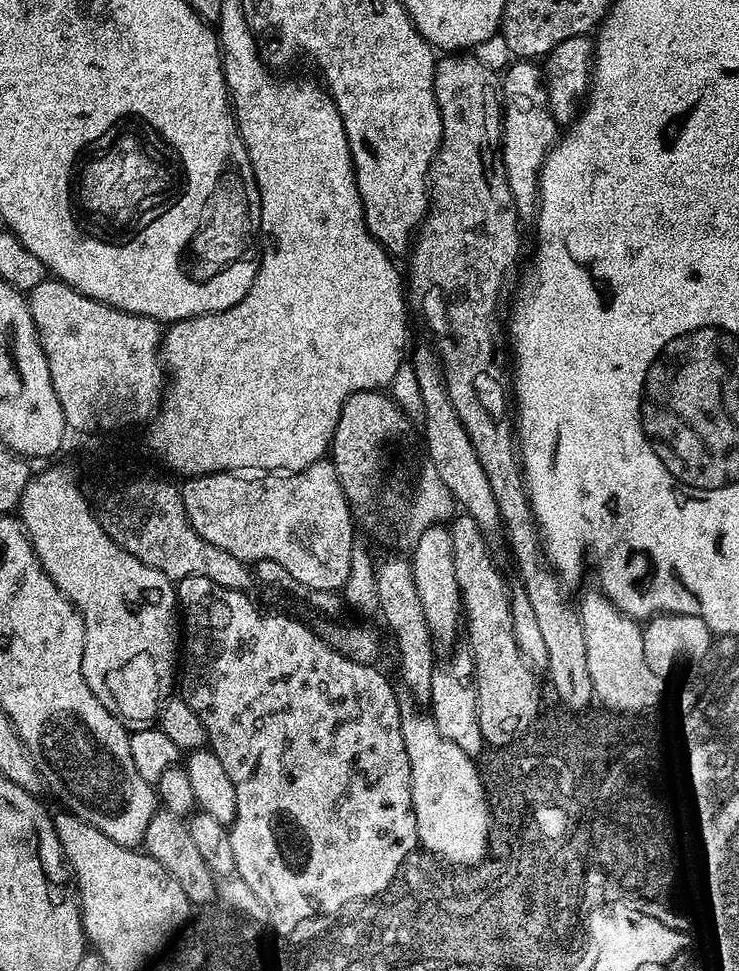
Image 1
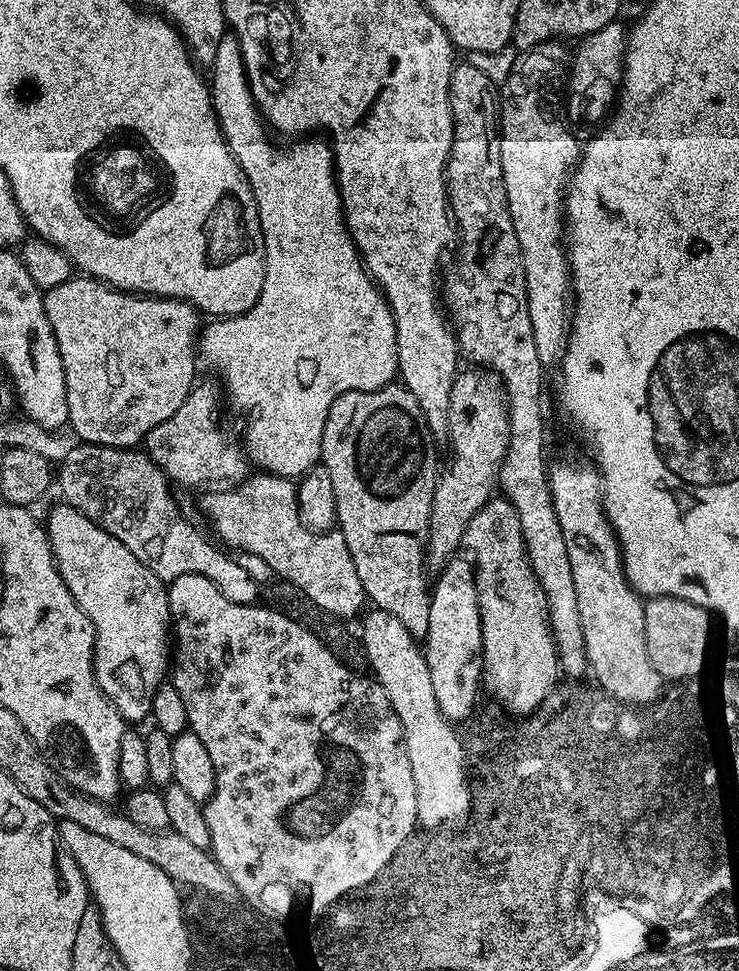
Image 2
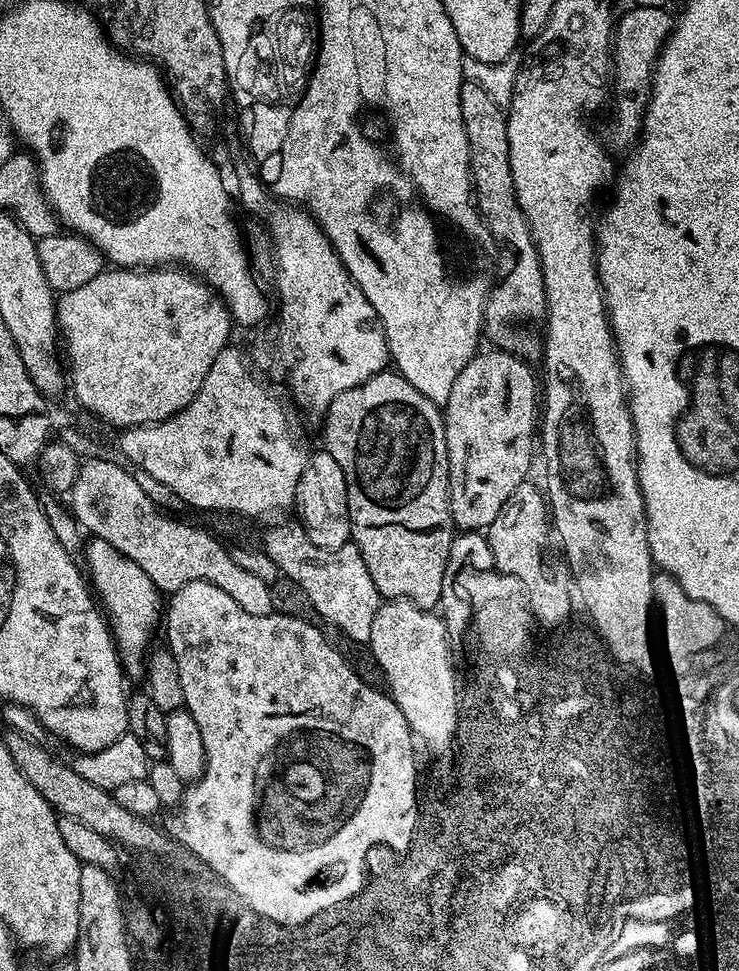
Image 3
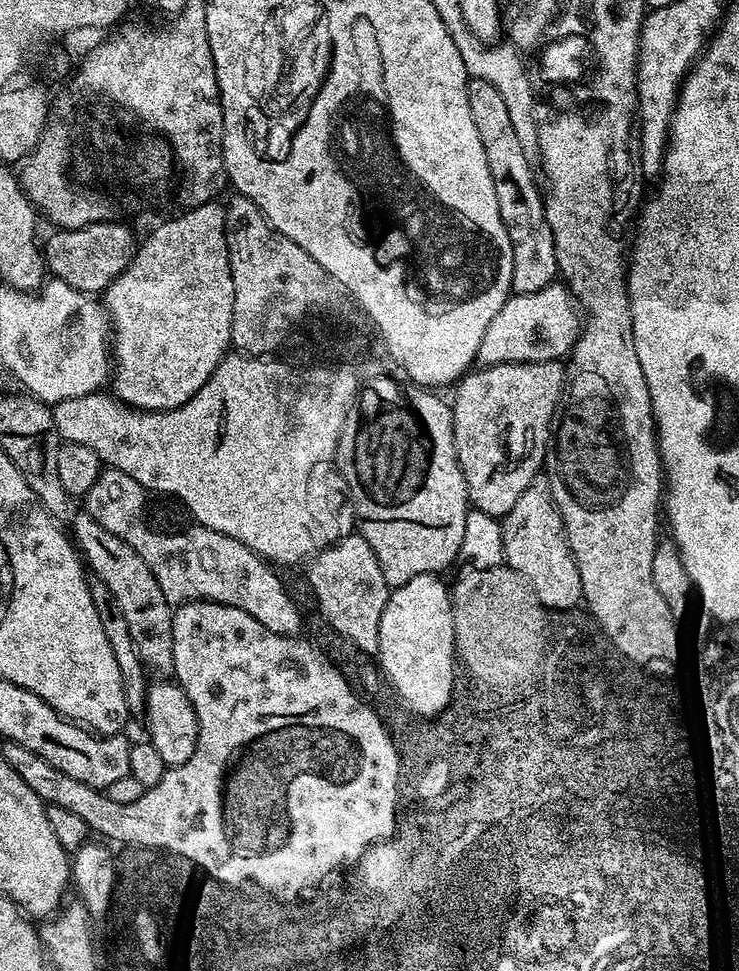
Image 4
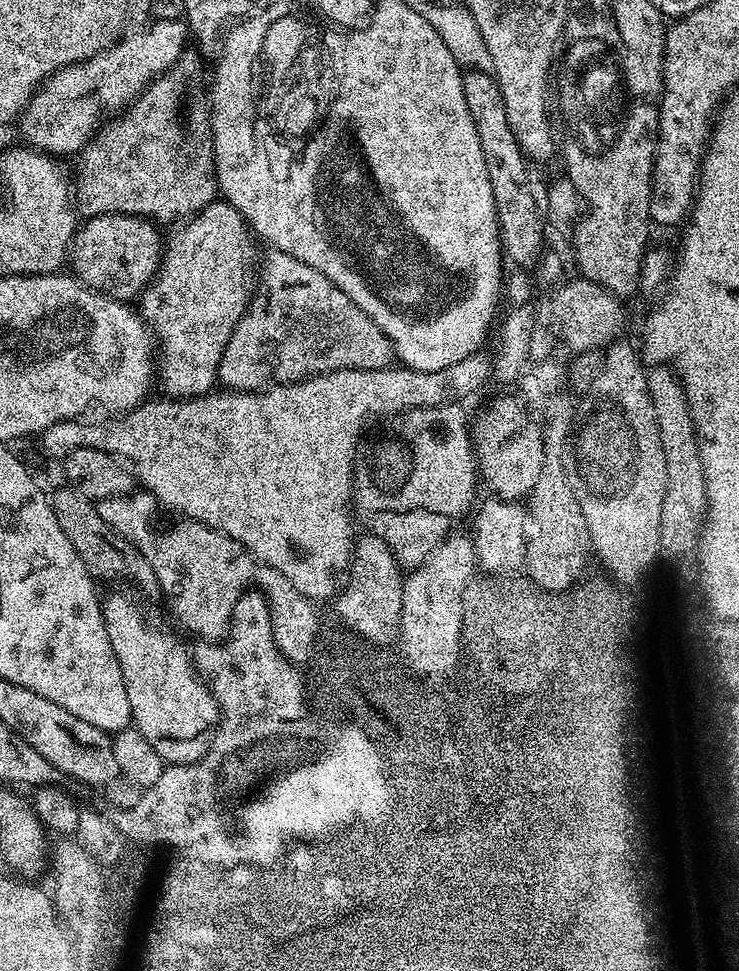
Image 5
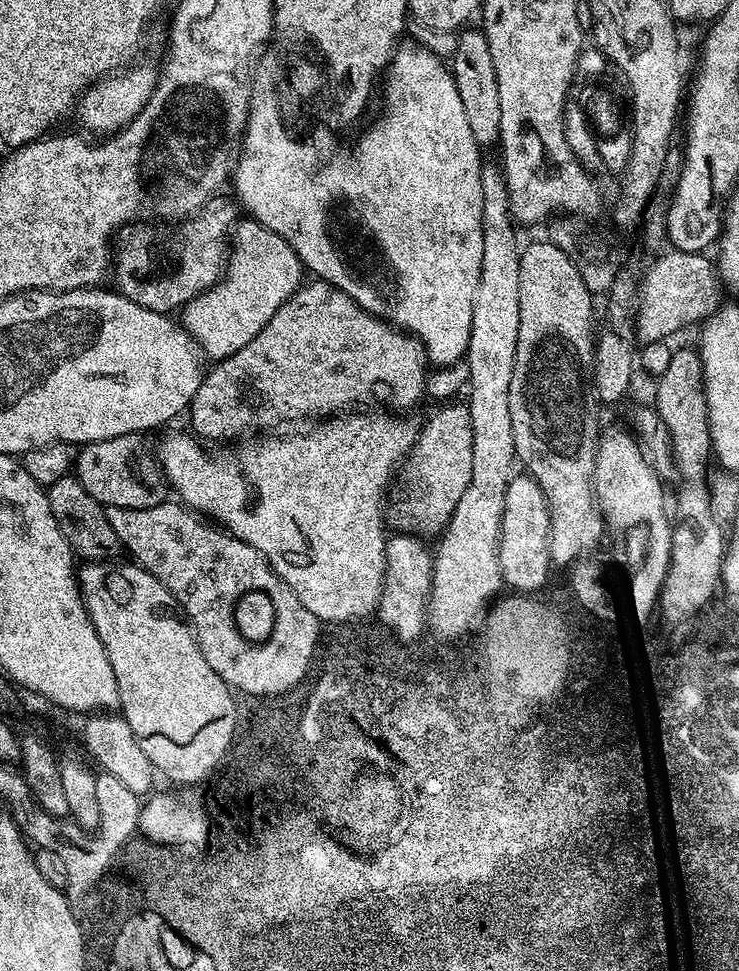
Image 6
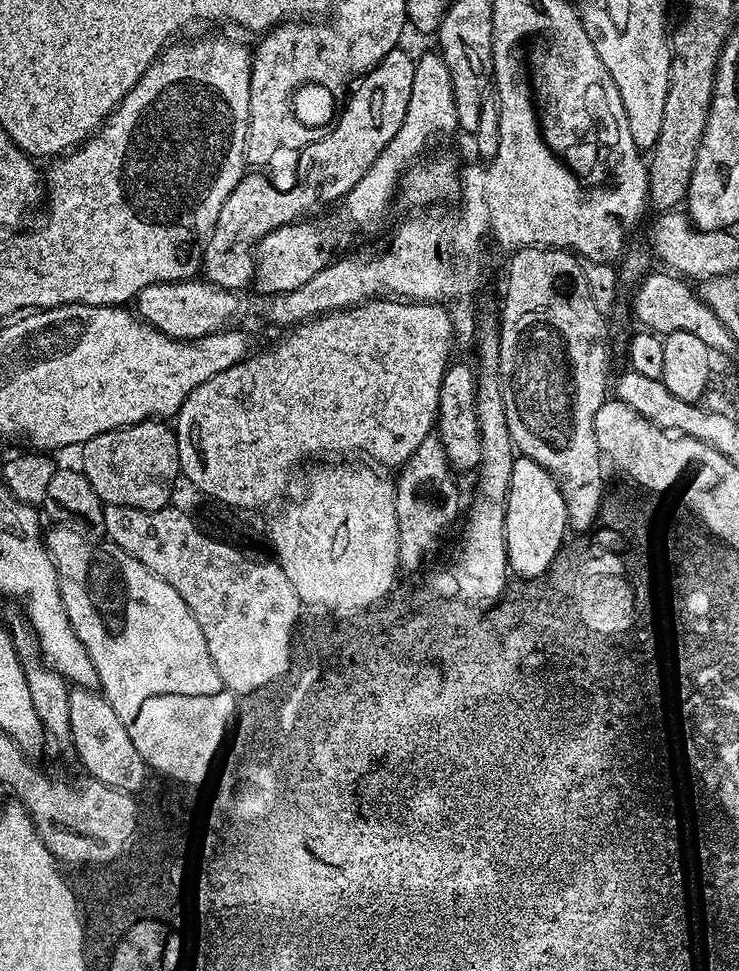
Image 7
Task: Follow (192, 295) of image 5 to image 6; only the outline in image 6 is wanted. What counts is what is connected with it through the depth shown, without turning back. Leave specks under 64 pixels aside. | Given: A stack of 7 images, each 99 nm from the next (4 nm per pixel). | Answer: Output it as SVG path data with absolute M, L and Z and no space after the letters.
M251 218L237 219L230 232L230 248L232 253L227 253L226 267L223 269L219 280L210 288L193 297L183 305L184 320L182 327L197 345L202 349L205 357L209 356L209 361L215 362L223 360L225 356L238 351L241 344L260 327L270 320L276 312L278 306L282 305L296 292L302 282L300 272L302 265L298 254L290 246L290 242L279 237L274 231L267 229L266 226L258 223Z

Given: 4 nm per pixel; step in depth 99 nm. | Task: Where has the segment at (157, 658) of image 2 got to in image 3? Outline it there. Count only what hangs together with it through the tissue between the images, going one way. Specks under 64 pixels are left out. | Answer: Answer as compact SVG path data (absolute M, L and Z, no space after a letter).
M89 539L84 549L84 560L91 591L98 597L112 629L120 663L129 677L136 676L139 672L141 675L146 668L146 653L153 643L152 631L155 630L156 623L159 620L161 623L162 620L162 593L154 586L154 582L150 582L150 578L146 578L146 573L142 571L142 566L138 566L138 562L130 562L130 558L114 550L110 542Z

